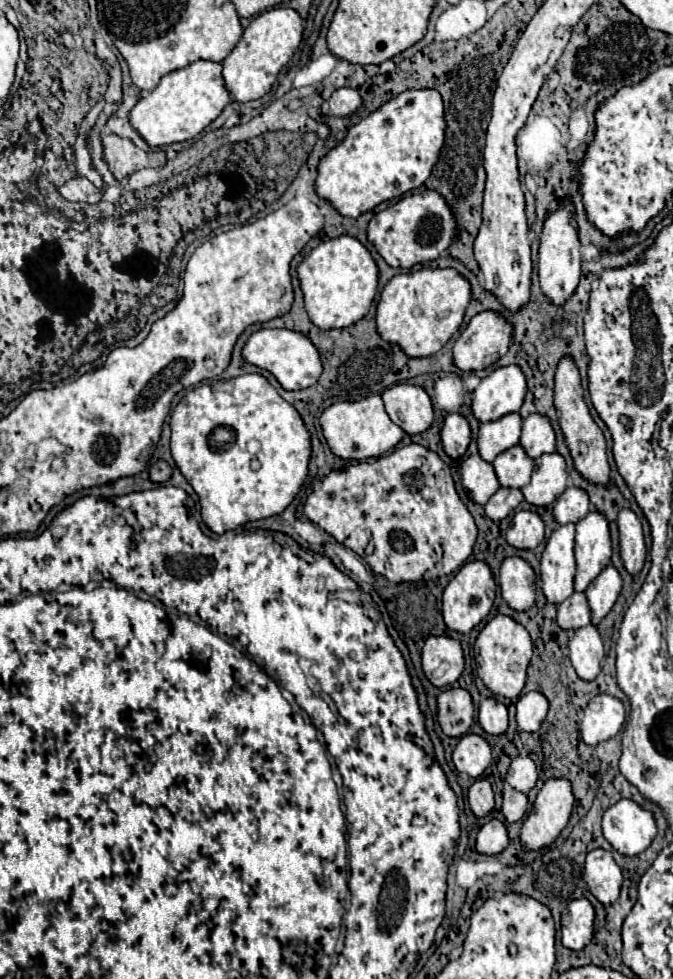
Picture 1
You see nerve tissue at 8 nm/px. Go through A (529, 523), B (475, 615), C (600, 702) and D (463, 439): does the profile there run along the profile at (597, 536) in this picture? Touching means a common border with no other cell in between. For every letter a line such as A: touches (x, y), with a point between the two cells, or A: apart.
A: apart
B: apart
C: apart
D: apart

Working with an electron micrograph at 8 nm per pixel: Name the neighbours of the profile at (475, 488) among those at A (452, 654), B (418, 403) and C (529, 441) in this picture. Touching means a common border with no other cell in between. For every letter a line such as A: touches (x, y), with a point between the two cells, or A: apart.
A: apart
B: apart
C: apart

